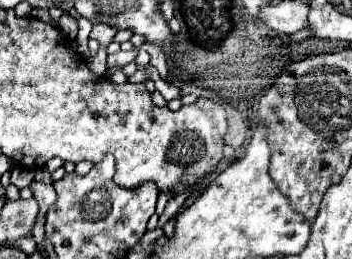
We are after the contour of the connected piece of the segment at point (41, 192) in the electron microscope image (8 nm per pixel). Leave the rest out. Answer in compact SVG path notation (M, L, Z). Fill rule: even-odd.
M32 182L32 192L34 192L34 198L38 200L38 206L40 206L40 212L38 216L46 216L48 212L48 206L52 206L52 202L56 200L56 192L52 186L46 186L46 184L40 184L40 182Z

